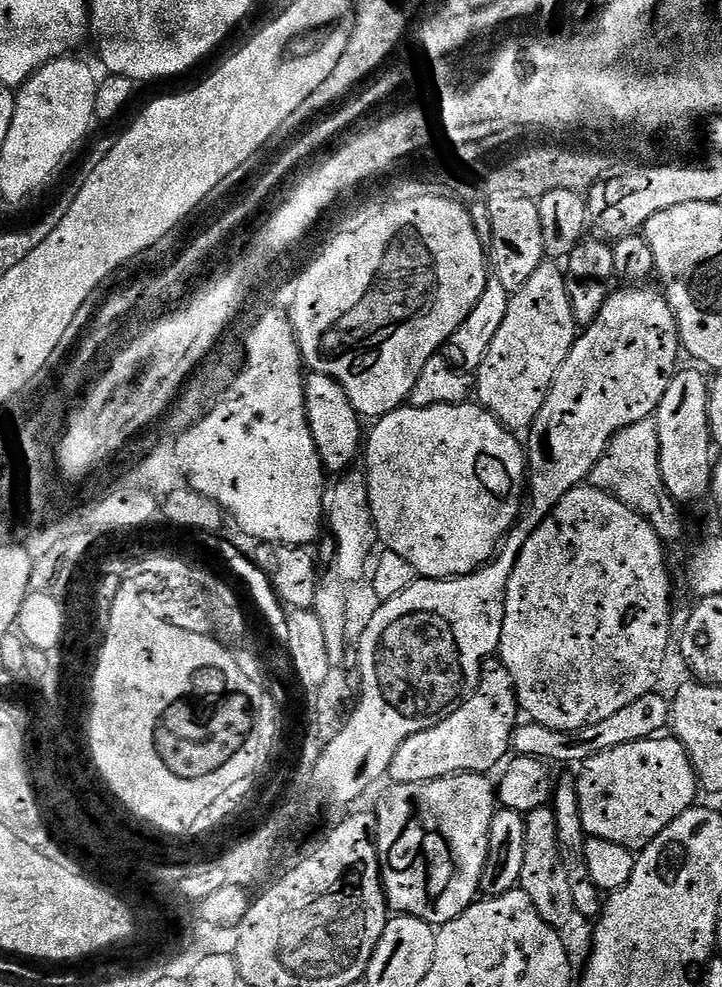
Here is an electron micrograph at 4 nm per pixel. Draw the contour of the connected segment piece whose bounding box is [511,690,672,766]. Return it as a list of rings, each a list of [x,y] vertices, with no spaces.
[[[653,690],[642,694],[630,706],[622,706],[612,717],[602,722],[594,722],[585,728],[579,728],[573,732],[566,730],[554,730],[550,726],[542,726],[531,722],[517,723],[512,735],[511,751],[517,756],[529,756],[545,762],[556,764],[583,765],[585,760],[594,758],[606,750],[614,750],[614,746],[622,746],[626,742],[638,742],[655,737],[669,727],[672,718],[672,705],[669,697],[664,697],[660,690]]]

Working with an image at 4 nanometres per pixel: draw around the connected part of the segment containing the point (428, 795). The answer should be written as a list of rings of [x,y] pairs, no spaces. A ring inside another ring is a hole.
[[[461,772],[459,776],[443,776],[430,782],[414,782],[413,784],[389,783],[388,789],[380,796],[380,801],[374,807],[376,818],[376,853],[380,859],[380,880],[384,884],[384,897],[389,909],[401,916],[413,916],[424,920],[433,926],[439,926],[458,918],[471,904],[475,904],[481,895],[480,883],[482,882],[482,870],[486,866],[486,854],[488,853],[488,839],[490,838],[490,822],[498,810],[498,792],[488,781],[487,775],[478,772]]]

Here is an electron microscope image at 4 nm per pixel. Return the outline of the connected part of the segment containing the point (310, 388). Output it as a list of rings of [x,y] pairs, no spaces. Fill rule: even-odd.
[[[308,372],[304,382],[304,397],[310,430],[314,434],[314,442],[320,451],[320,457],[329,473],[343,474],[357,463],[362,452],[362,417],[354,410],[346,390],[334,378],[326,374]]]

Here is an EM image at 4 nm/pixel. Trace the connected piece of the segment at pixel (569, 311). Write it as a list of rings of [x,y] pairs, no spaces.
[[[545,262],[530,274],[530,282],[522,286],[508,301],[506,322],[494,334],[494,342],[490,342],[490,350],[486,350],[486,358],[480,369],[474,374],[474,396],[481,408],[485,408],[505,428],[520,434],[531,429],[538,418],[542,406],[552,389],[558,370],[562,370],[562,362],[570,354],[578,335],[576,311],[572,309],[572,295],[568,292],[569,281],[566,272],[556,262]]]

